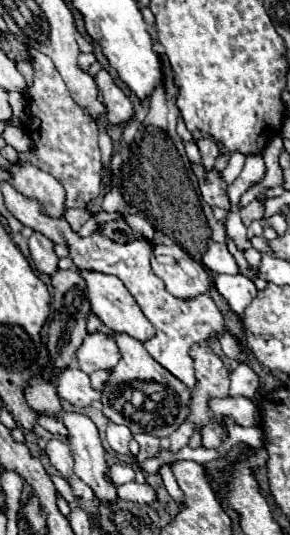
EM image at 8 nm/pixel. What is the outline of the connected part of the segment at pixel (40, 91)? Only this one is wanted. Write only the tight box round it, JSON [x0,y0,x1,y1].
[20,48,102,208]

